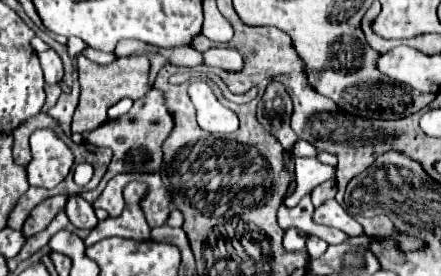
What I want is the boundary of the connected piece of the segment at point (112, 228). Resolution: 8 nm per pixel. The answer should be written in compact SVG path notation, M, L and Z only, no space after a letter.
M131 204L121 212L121 216L107 218L107 220L99 222L85 238L85 244L91 246L91 244L95 244L103 238L109 238L109 236L131 238L131 240L143 242L143 240L149 240L149 232L151 232L151 228L145 222L145 216L143 216L139 204Z

